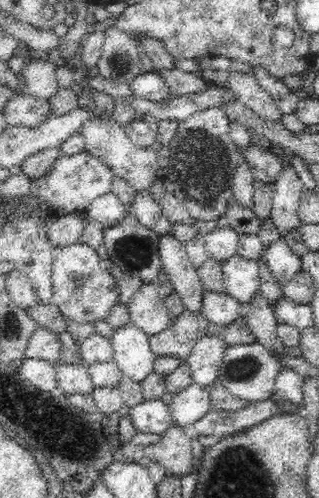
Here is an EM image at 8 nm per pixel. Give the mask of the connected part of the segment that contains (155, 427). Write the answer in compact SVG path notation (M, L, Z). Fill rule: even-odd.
M160 399L142 401L130 409L130 418L140 433L155 433L161 435L172 424L174 420L168 404Z

